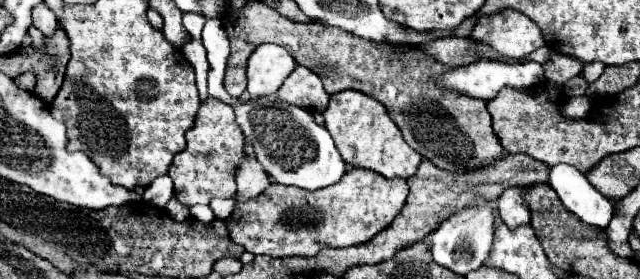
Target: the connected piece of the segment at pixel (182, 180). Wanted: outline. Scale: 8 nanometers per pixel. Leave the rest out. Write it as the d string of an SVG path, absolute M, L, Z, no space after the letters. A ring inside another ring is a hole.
M207 96L201 104L195 126L187 132L187 146L173 158L169 176L175 186L175 198L183 206L209 204L213 198L233 198L237 194L235 172L245 156L245 138L235 124L233 108L219 98Z

